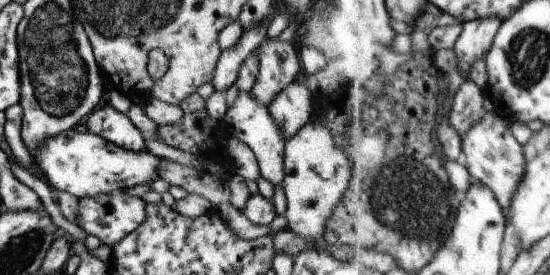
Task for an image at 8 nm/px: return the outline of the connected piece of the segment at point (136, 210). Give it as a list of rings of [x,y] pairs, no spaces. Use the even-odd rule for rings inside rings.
[[[113,191],[108,195],[94,195],[83,197],[78,201],[78,224],[87,236],[94,235],[101,245],[116,245],[120,239],[124,239],[133,229],[144,223],[146,219],[146,202],[142,197],[130,195],[123,191]]]

